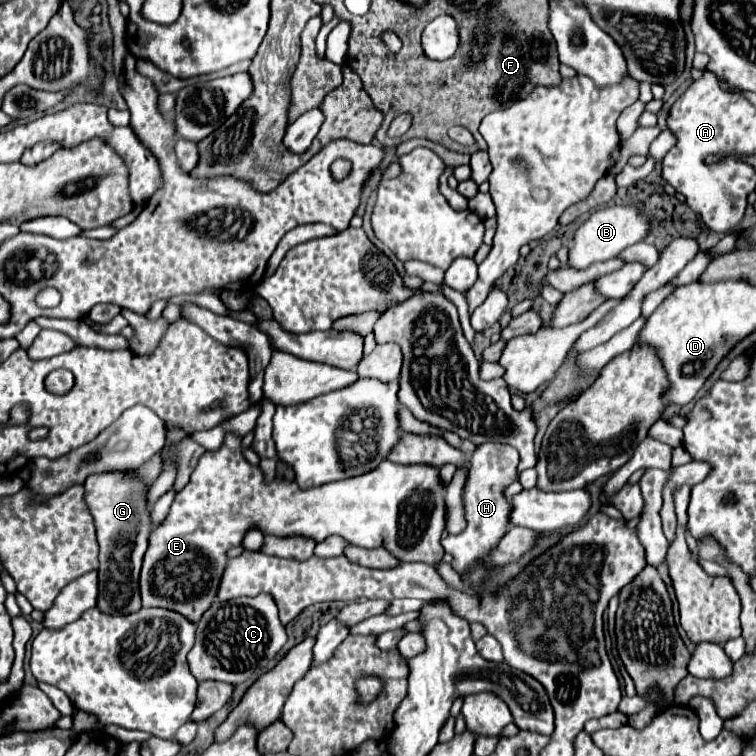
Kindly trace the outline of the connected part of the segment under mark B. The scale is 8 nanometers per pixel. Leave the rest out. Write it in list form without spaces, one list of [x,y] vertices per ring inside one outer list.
[[[611,206],[611,208],[601,208],[589,216],[587,222],[583,222],[573,238],[573,248],[569,250],[567,266],[569,268],[589,268],[595,262],[609,260],[613,256],[619,256],[627,246],[641,242],[649,232],[649,222],[643,214],[639,214],[633,206]]]

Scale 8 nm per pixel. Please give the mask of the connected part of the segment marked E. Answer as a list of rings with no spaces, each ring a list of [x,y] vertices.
[[[227,434],[223,448],[219,448],[217,452],[205,452],[201,456],[189,484],[175,496],[165,522],[155,528],[149,538],[149,548],[145,552],[141,570],[143,606],[177,610],[179,614],[185,614],[185,618],[189,618],[191,622],[199,622],[201,614],[211,606],[217,594],[217,582],[227,562],[225,552],[233,546],[239,546],[243,534],[253,526],[257,526],[263,534],[305,534],[311,536],[315,542],[337,534],[349,544],[361,548],[385,548],[399,562],[425,562],[437,570],[445,554],[439,542],[445,528],[445,492],[447,486],[439,476],[439,468],[429,464],[399,466],[389,460],[383,460],[375,470],[367,474],[329,482],[309,490],[301,490],[295,482],[273,480],[265,484],[259,466],[249,466],[243,458],[241,440],[233,434]]]

